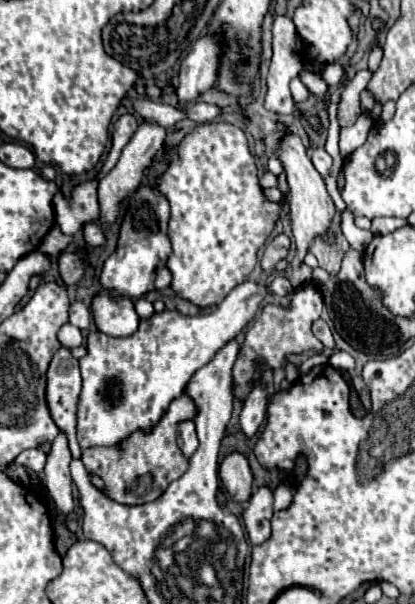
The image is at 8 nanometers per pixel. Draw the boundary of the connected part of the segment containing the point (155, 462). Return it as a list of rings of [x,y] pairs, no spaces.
[[[184,392],[166,410],[160,424],[150,432],[134,432],[120,448],[88,448],[82,452],[82,462],[86,470],[98,474],[108,488],[108,496],[120,504],[148,504],[162,496],[168,484],[180,478],[188,470],[189,459],[182,458],[176,446],[176,428],[182,420],[194,420],[196,416],[194,400]]]

